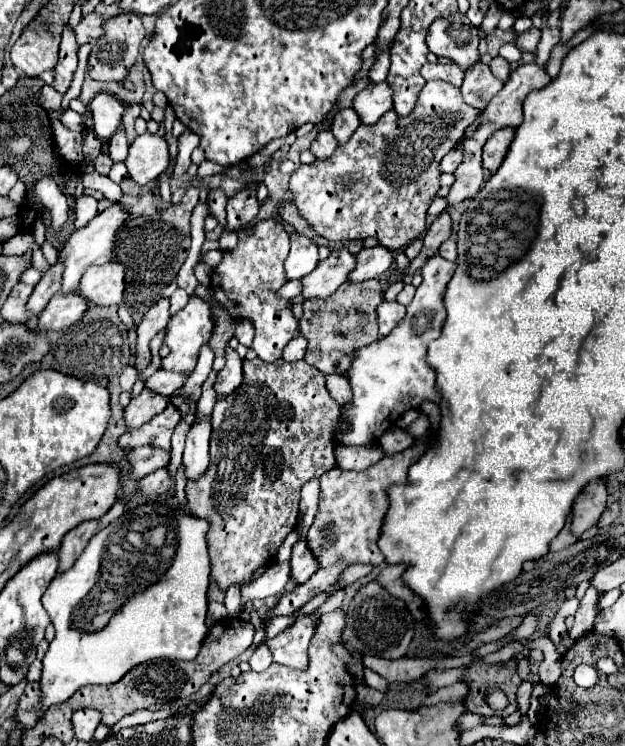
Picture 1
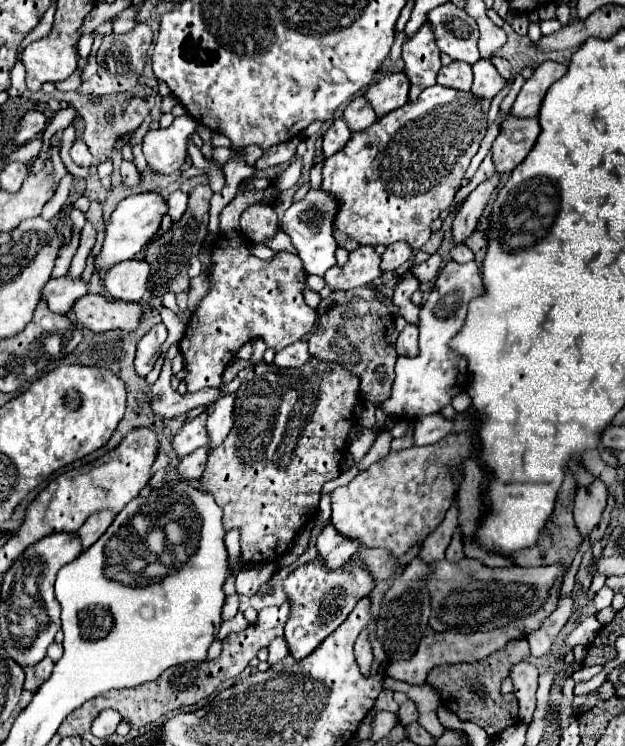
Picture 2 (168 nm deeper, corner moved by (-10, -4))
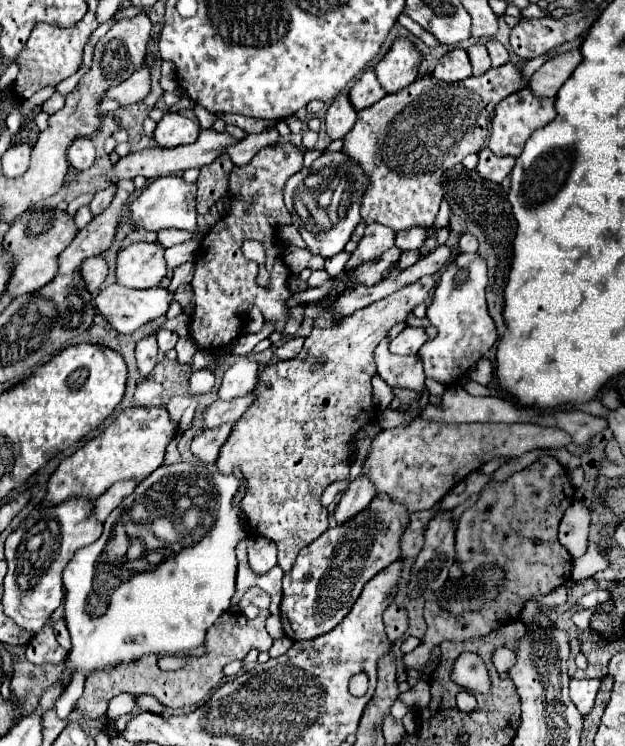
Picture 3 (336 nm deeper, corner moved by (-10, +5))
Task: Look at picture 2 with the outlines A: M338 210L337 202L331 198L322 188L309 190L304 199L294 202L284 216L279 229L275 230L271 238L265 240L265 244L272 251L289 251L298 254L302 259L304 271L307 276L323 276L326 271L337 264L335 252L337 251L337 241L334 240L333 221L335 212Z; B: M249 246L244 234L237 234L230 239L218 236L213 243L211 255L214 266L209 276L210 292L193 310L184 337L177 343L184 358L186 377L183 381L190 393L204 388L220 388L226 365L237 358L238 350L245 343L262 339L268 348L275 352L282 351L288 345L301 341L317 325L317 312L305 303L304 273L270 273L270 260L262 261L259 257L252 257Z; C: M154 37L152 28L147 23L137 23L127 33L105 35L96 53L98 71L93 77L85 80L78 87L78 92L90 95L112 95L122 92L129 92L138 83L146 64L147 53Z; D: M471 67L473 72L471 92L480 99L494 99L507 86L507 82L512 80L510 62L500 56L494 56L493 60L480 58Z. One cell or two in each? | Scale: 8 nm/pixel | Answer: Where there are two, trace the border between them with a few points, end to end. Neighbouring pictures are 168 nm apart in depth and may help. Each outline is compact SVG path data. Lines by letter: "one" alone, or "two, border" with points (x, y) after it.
A: two, border (280, 227), (290, 240), (297, 252)
B: one
C: one
D: two, border (491, 60), (497, 72), (507, 81)

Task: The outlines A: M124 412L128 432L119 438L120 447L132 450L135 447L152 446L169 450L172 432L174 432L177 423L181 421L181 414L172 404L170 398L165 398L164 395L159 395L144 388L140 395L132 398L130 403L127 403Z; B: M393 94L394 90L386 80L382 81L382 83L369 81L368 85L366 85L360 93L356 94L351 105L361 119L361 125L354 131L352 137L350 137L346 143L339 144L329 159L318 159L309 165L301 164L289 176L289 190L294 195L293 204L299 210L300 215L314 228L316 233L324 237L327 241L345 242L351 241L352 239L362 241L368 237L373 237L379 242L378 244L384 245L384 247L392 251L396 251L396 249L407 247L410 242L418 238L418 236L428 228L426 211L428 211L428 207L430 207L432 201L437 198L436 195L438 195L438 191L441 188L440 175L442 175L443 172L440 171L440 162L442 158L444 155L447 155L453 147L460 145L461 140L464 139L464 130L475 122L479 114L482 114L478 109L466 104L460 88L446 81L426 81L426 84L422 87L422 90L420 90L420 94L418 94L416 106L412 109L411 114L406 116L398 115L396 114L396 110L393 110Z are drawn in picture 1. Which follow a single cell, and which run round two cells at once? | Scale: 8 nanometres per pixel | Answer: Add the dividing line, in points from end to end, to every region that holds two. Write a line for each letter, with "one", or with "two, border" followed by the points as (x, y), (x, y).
A: two, border (171, 402), (147, 423), (128, 430)
B: two, border (392, 110), (388, 110), (372, 124), (361, 124)

